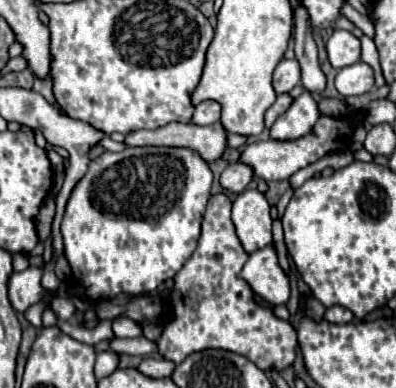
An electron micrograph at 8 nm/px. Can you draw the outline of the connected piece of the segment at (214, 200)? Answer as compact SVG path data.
M224 192L210 196L202 218L198 246L174 276L172 300L166 304L166 314L170 318L164 322L160 338L154 342L158 354L176 364L192 352L222 348L246 356L260 370L282 372L296 360L296 328L290 322L280 320L272 308L256 304L248 282L242 282L240 272L248 254L238 242L234 222L230 218L230 206L232 202Z

